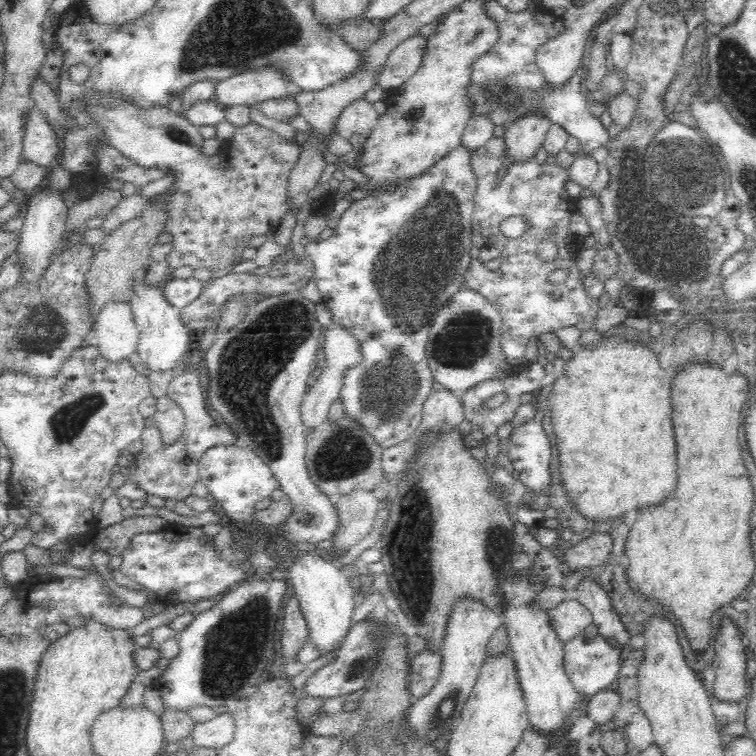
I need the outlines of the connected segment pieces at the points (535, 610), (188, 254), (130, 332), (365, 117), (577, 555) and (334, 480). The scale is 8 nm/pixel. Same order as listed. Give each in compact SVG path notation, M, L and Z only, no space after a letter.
M510 591L503 594L501 610L498 611L504 629L508 633L510 653L514 655L516 661L529 724L552 734L562 726L566 712L574 706L579 694L565 673L564 643L552 628L549 611L542 610L531 603L519 605L510 598L513 598Z
M116 91L88 92L81 99L81 104L83 108L80 112L92 121L91 126L95 126L102 133L104 140L120 154L142 167L162 167L175 174L175 182L164 192L164 199L169 199L169 219L165 231L173 236L170 242L172 250L166 258L170 273L176 268L188 266L192 269L211 269L216 274L227 271L241 258L242 250L249 246L254 236L268 235L280 224L280 219L289 210L289 175L298 161L300 146L272 129L253 121L243 127L237 127L233 138L233 161L227 162L228 156L205 156L201 150L203 137L198 127L185 115L172 112L168 105L142 107Z
M110 300L95 317L93 339L104 358L116 362L137 350L140 331L128 300Z
M365 98L349 103L337 118L335 132L348 140L354 151L360 150L371 130L377 125L379 115Z
M606 532L592 533L588 538L568 548L563 561L574 571L585 572L605 563L612 552L614 539Z
M345 410L344 416L338 422L328 422L326 417L322 420L322 424L305 429L305 463L310 478L330 499L334 499L337 495L348 494L356 488L377 490L377 485L382 481L385 474L382 457L383 448L376 442L369 430L361 422L347 414Z

